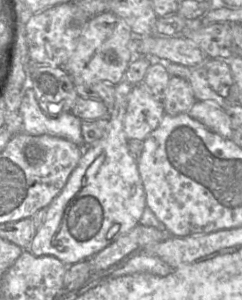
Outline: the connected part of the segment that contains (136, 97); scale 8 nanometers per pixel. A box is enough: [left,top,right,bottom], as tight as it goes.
[124,84,165,141]

